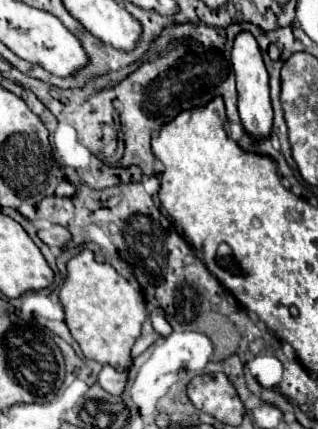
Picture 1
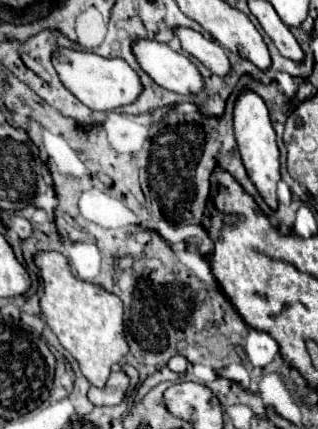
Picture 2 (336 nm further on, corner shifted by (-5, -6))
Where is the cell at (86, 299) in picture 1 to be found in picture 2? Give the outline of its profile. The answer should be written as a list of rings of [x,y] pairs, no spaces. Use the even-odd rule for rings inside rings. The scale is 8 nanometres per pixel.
[[[41,252],[35,256],[35,262],[41,268],[41,278],[45,282],[45,292],[41,296],[41,314],[45,322],[55,332],[61,346],[67,348],[79,362],[87,380],[93,386],[103,388],[109,380],[111,366],[121,362],[121,358],[129,352],[121,298],[97,284],[75,278],[67,258],[61,252]]]

